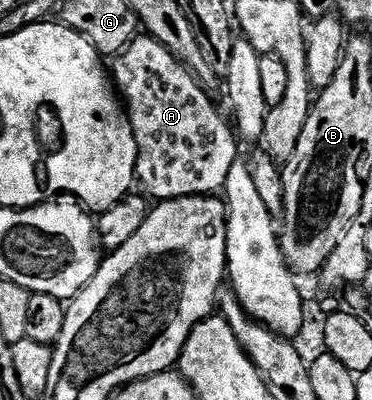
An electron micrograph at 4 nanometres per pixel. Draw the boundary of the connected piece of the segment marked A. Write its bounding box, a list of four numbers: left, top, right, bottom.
[111,34,239,201]

